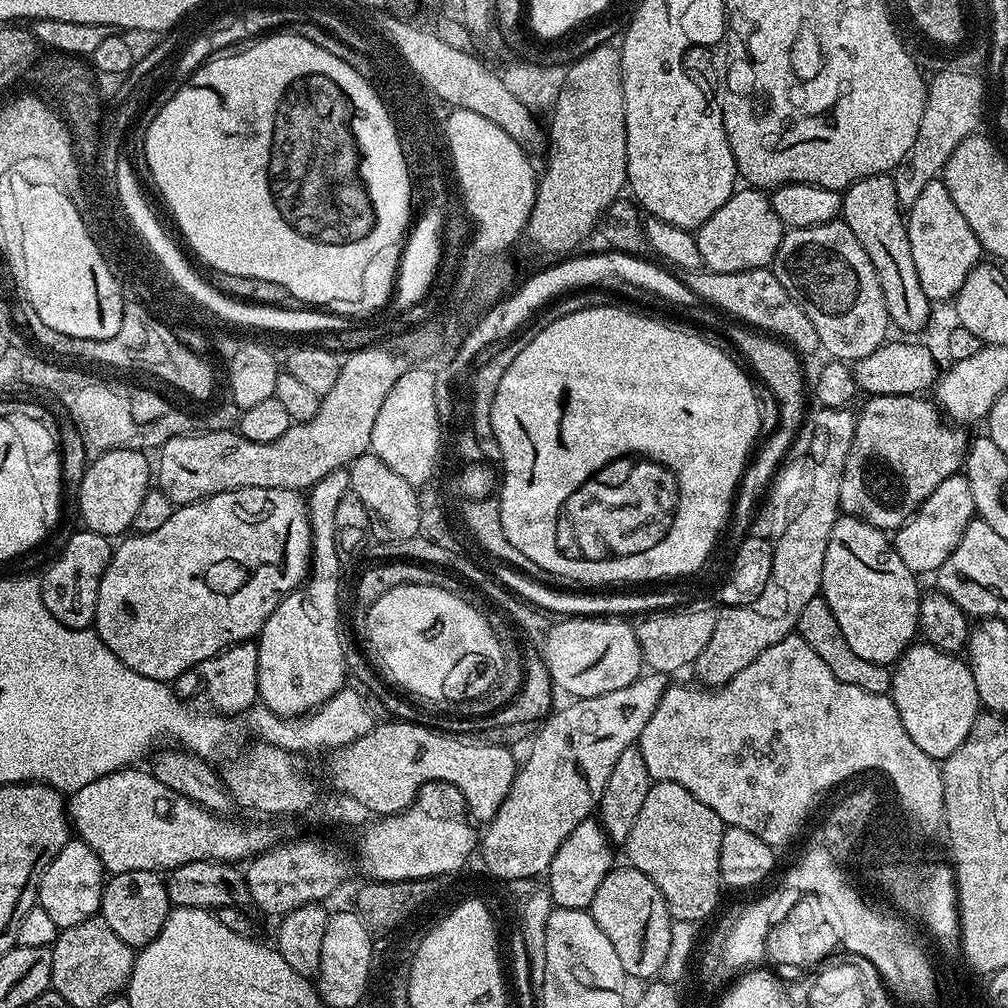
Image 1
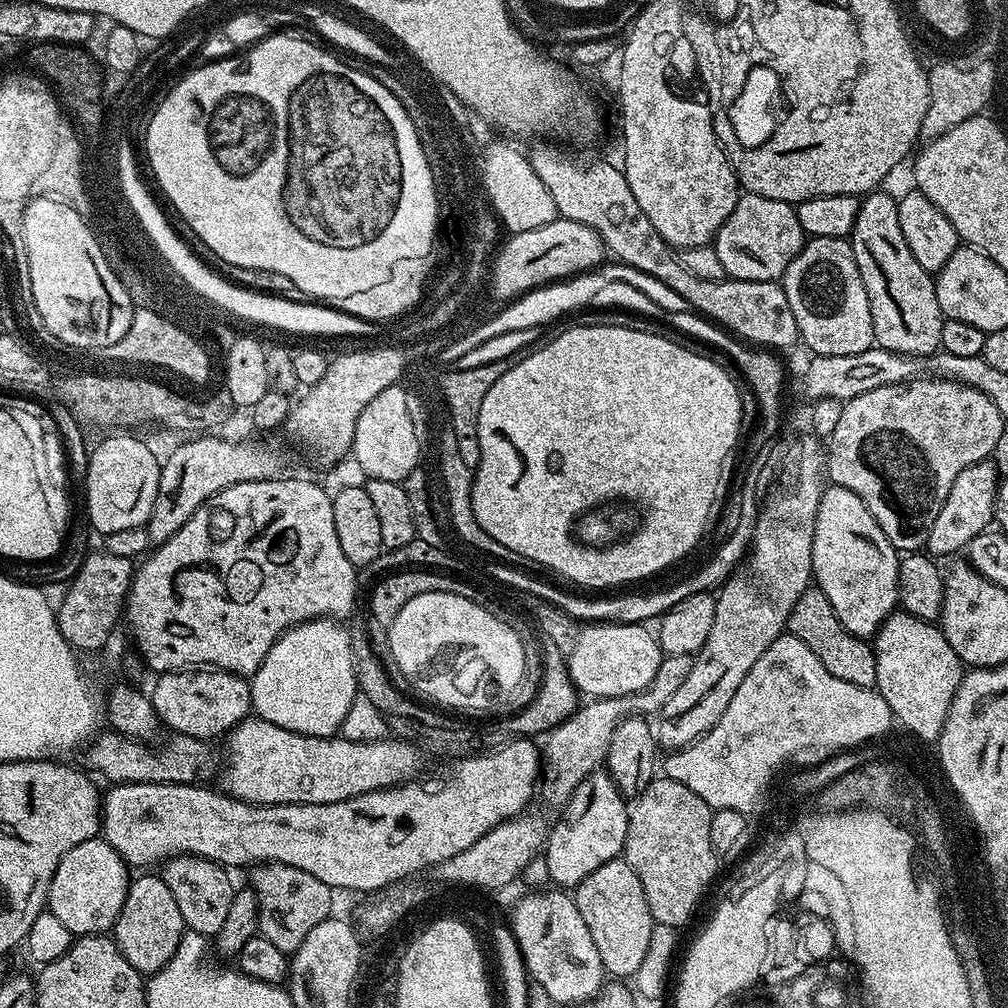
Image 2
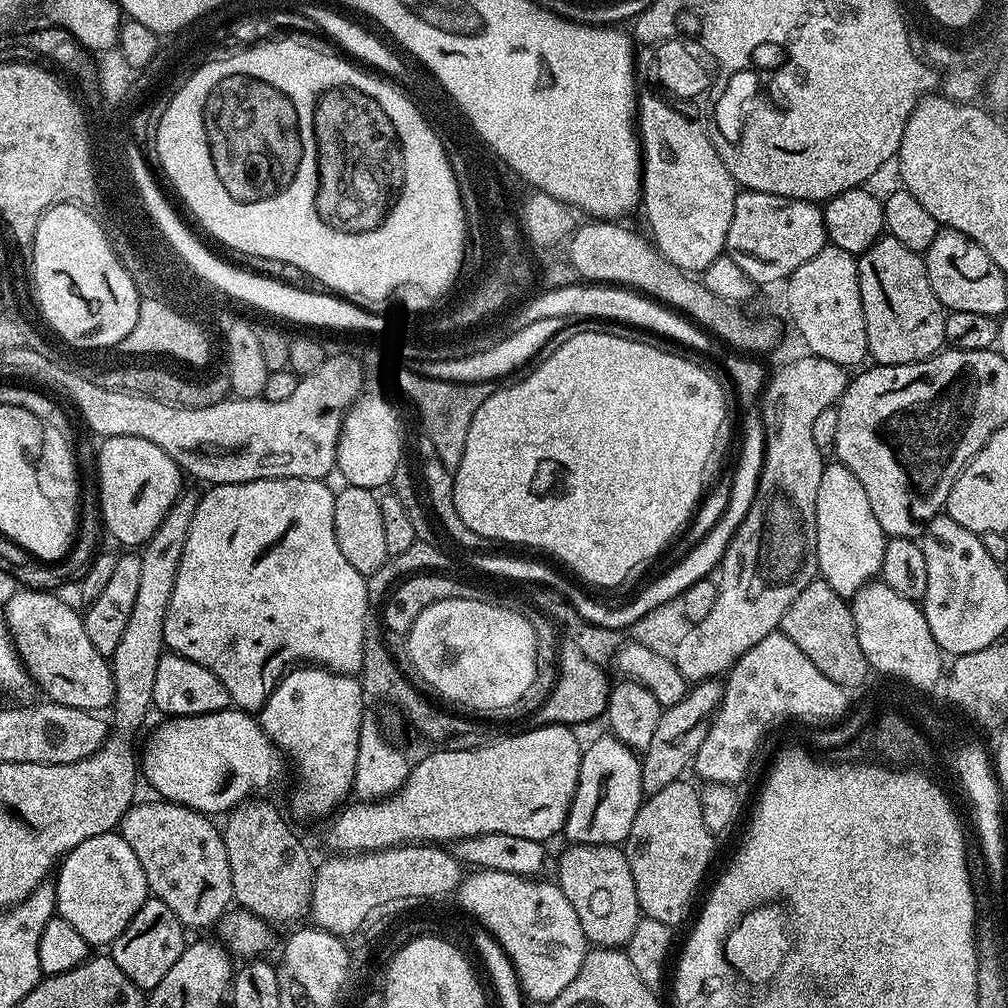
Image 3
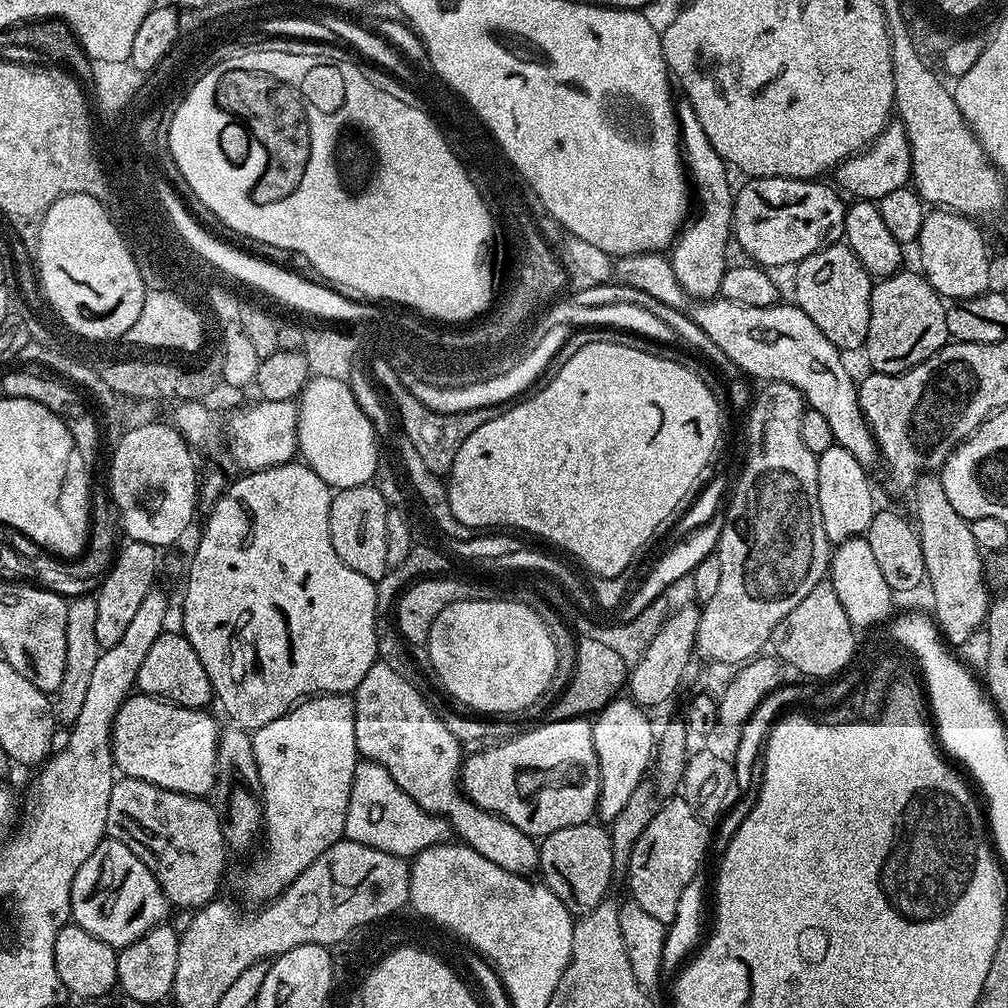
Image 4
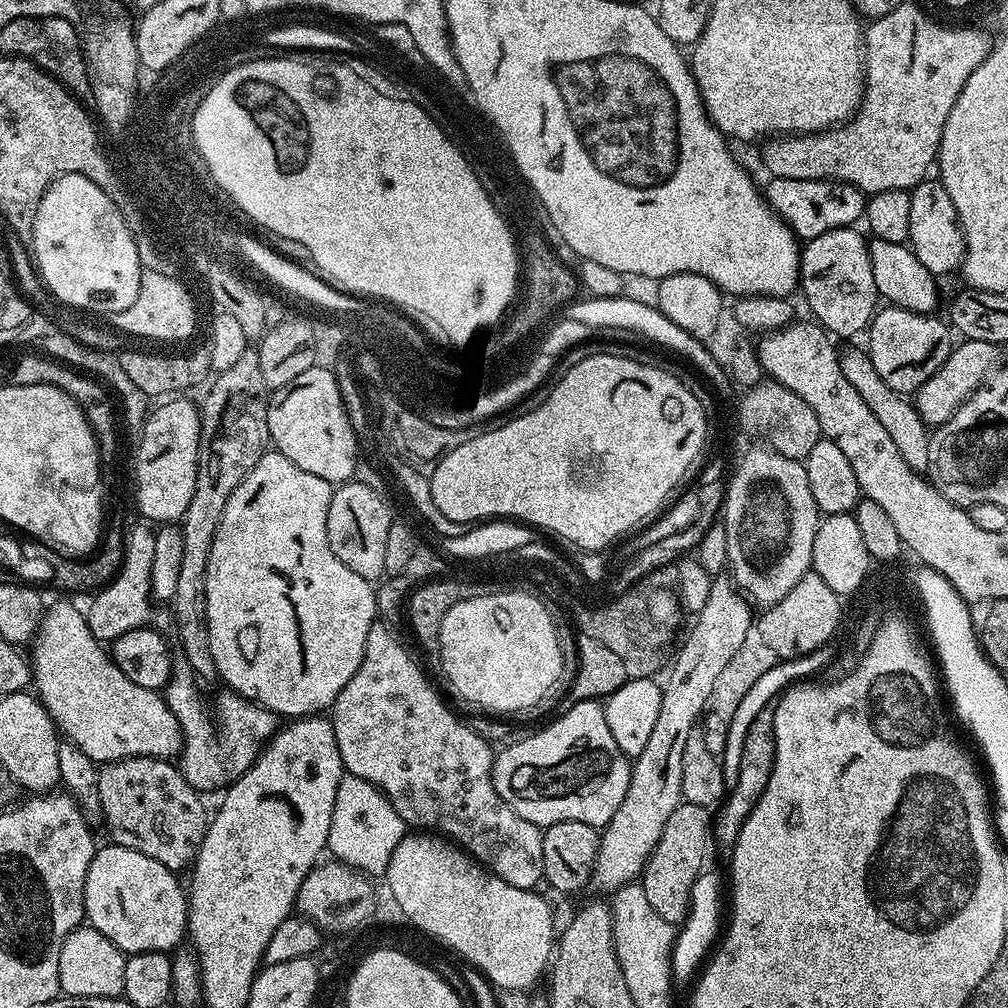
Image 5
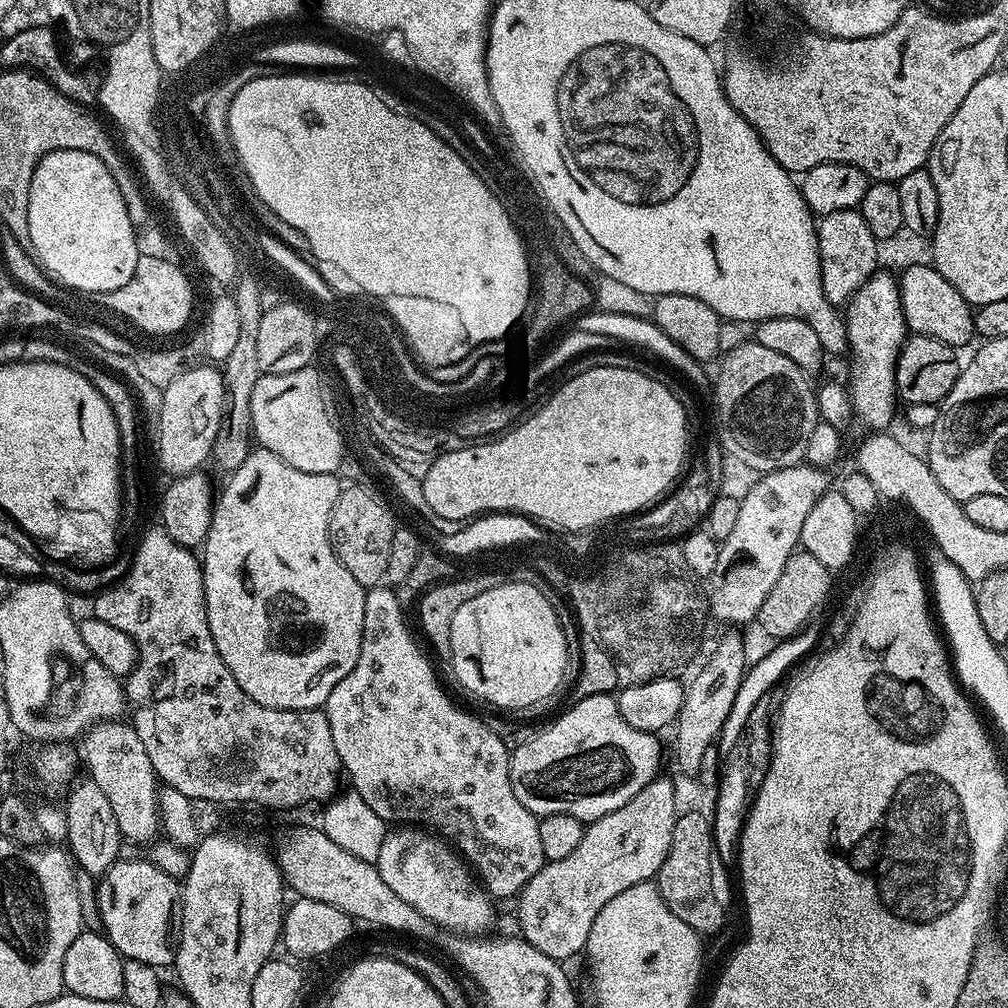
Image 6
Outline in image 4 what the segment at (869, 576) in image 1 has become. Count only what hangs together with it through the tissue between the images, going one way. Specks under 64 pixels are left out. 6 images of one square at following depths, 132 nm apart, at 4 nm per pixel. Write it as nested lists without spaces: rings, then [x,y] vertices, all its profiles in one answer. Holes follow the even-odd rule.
[[[833,442],[816,457],[818,462],[818,510],[822,510],[822,530],[833,545],[855,536],[864,536],[878,510],[878,503],[872,497],[872,484],[868,481],[869,469],[863,468],[840,444]]]

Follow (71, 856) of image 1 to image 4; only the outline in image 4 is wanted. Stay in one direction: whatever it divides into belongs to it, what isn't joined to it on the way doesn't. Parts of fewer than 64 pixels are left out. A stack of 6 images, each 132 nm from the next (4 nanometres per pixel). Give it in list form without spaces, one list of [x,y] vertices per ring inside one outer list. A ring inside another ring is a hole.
[[[107,838],[78,866],[70,902],[75,924],[117,950],[130,946],[130,942],[138,942],[142,934],[169,919],[170,905],[154,874],[122,842]]]

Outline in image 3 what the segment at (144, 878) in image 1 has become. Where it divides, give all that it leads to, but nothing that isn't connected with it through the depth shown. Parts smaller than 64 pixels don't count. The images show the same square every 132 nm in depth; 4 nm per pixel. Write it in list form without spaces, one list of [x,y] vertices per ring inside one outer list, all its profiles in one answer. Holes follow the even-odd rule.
[[[149,898],[138,910],[138,914],[130,918],[126,930],[122,930],[120,937],[112,941],[110,955],[114,962],[118,962],[118,970],[122,970],[122,974],[126,974],[126,978],[130,978],[134,986],[150,990],[158,986],[158,982],[166,978],[170,966],[178,962],[182,950],[186,947],[184,935],[186,929],[174,914],[174,910],[170,910],[166,902]]]

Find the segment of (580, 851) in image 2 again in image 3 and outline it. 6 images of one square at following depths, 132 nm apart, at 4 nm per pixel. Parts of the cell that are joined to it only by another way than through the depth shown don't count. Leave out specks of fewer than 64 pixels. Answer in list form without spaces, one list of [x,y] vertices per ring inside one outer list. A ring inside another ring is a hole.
[[[603,734],[583,749],[578,786],[564,823],[563,839],[572,844],[623,845],[634,818],[646,799],[642,786],[641,757],[611,734]]]

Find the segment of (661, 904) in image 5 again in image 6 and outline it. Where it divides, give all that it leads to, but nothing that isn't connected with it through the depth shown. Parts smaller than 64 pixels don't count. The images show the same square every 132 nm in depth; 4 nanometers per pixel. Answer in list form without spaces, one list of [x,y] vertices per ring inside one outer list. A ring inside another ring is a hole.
[[[681,811],[674,822],[674,838],[670,850],[656,871],[654,883],[662,894],[662,902],[670,906],[686,926],[690,926],[701,937],[708,938],[724,928],[728,907],[732,904],[734,888],[728,885],[729,869],[718,858],[716,843],[712,837],[712,821],[700,812]]]

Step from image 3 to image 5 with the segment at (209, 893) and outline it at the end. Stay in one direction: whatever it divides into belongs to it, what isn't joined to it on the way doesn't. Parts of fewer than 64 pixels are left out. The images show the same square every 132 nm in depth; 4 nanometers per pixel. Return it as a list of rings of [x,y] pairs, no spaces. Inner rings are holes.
[[[131,756],[125,760],[110,760],[99,769],[98,798],[103,823],[108,823],[108,832],[115,843],[126,846],[130,850],[138,850],[146,854],[146,858],[154,858],[154,862],[162,862],[162,866],[173,870],[187,869],[195,861],[198,850],[202,846],[202,838],[208,829],[209,813],[204,813],[201,793],[196,791],[190,782],[181,774],[179,767],[168,760],[160,760],[156,756]]]

